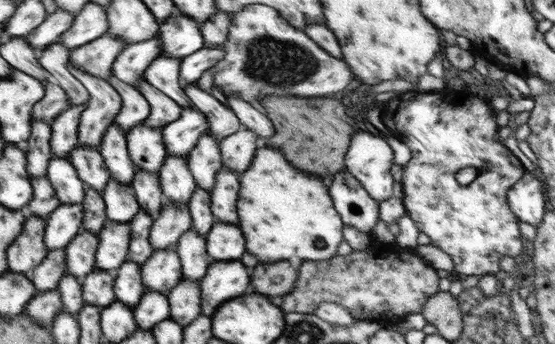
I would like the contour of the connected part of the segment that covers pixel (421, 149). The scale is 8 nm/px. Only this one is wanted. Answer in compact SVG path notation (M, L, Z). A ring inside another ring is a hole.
M408 88L406 92L394 96L387 104L388 106L384 108L381 121L388 128L390 133L406 143L413 153L412 160L402 167L402 188L404 192L402 199L405 203L408 215L414 219L414 222L416 222L421 232L424 232L431 239L430 243L432 245L437 246L452 258L456 272L464 274L464 276L478 275L479 277L482 275L496 274L496 270L498 270L498 260L496 260L496 258L502 258L502 256L516 258L516 254L522 250L522 240L520 240L520 232L518 232L518 226L516 226L516 224L518 224L518 222L516 222L517 217L514 216L513 212L508 210L507 195L513 184L524 175L524 168L522 168L522 164L516 160L516 156L514 156L504 144L500 144L498 134L496 134L498 126L496 126L496 122L494 122L494 114L492 114L492 108L488 106L487 100L485 98L478 98L478 96L470 96L470 94L464 90L458 92L457 90L444 89L441 92L419 93L413 88ZM470 166L475 168L479 174L470 184L462 185L456 180L456 174L458 174L462 168L470 168Z

